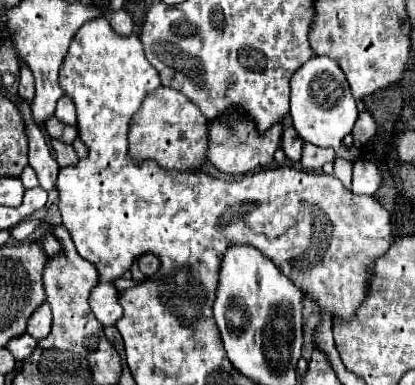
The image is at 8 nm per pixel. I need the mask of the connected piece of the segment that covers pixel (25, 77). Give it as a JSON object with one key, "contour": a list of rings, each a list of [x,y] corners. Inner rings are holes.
{"contour":[[[24,63],[20,65],[20,79],[18,79],[18,83],[20,83],[18,95],[24,97],[30,103],[30,99],[34,97],[34,77],[32,77],[32,71],[28,69],[28,65],[24,65]]]}

